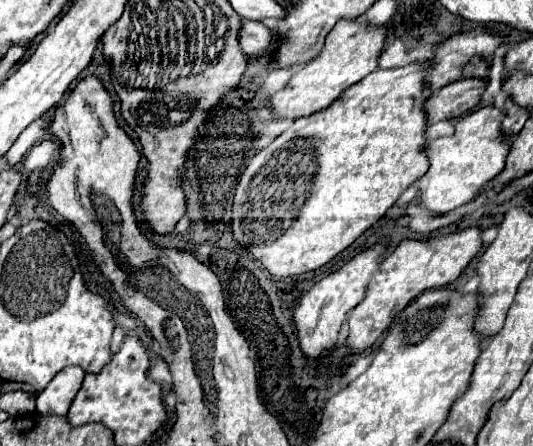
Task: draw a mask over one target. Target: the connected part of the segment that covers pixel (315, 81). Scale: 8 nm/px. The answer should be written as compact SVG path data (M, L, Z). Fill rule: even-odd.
M359 18L339 20L339 24L335 24L335 28L329 32L321 54L299 74L295 74L283 92L275 92L271 96L271 110L277 112L279 118L301 118L327 108L343 90L351 88L379 66L379 56L387 34L387 26L371 26Z

